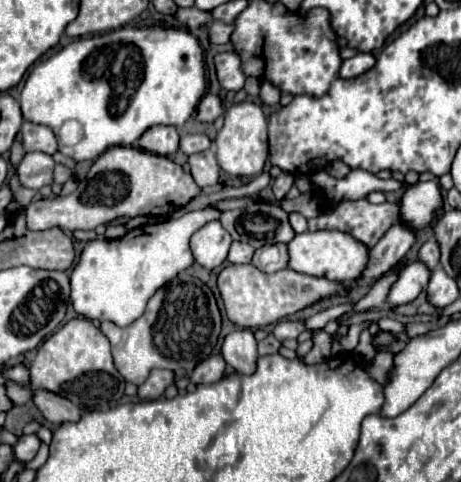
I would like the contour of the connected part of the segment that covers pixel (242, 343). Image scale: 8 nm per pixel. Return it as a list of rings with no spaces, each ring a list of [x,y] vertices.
[[[237,329],[237,331],[229,333],[223,341],[225,341],[221,347],[221,355],[225,353],[223,359],[237,373],[243,373],[243,375],[253,373],[255,361],[257,361],[257,341],[255,341],[253,333],[249,329]]]

